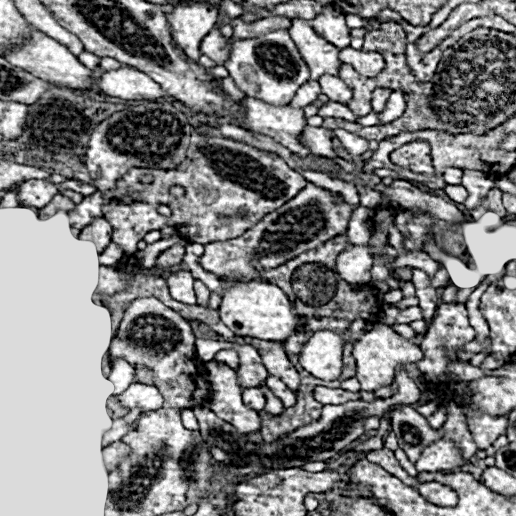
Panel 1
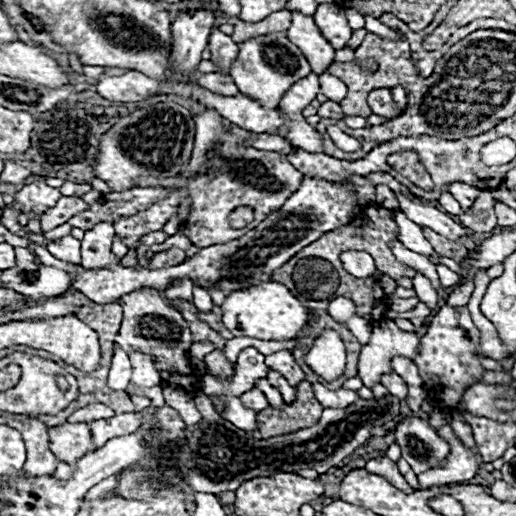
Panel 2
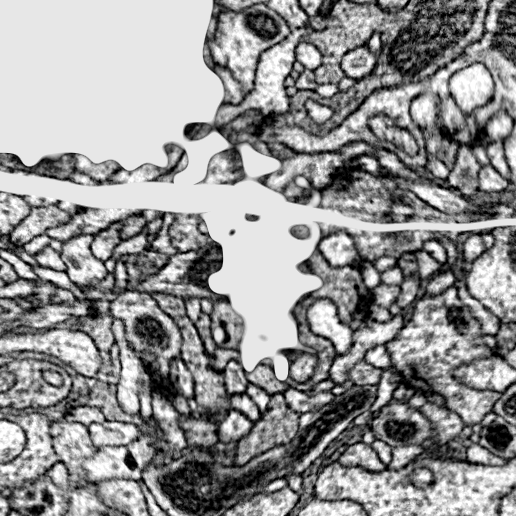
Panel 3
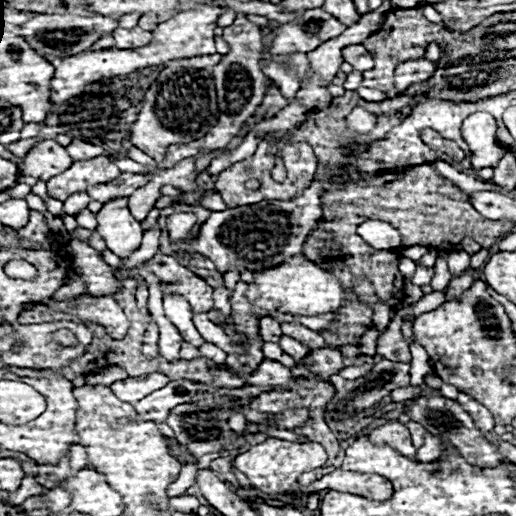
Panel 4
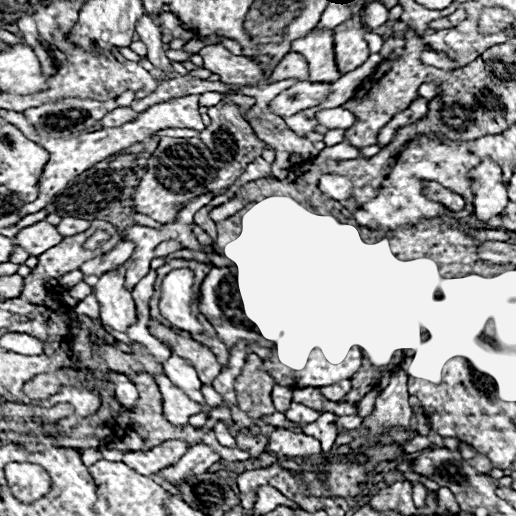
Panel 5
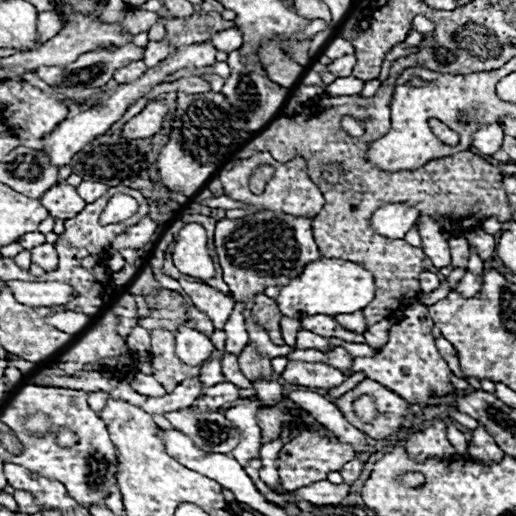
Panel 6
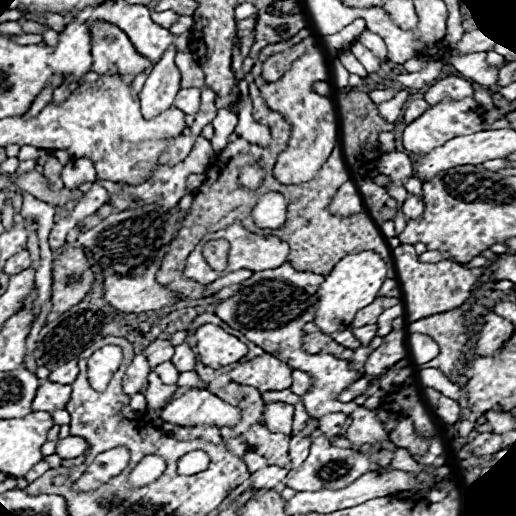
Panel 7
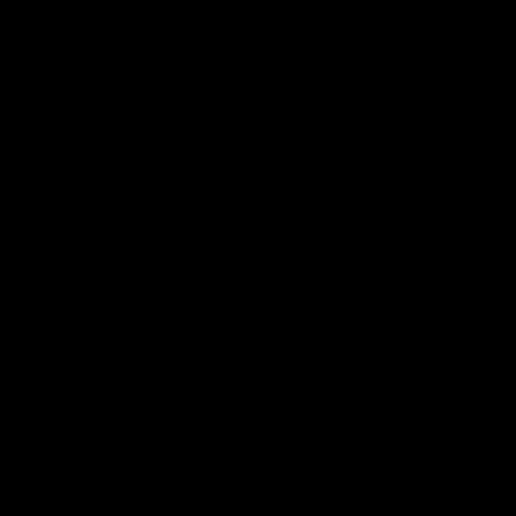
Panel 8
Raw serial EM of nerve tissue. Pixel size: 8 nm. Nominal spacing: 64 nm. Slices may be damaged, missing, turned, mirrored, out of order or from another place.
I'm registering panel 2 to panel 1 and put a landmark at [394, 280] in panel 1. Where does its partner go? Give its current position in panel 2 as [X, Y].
[394, 278]

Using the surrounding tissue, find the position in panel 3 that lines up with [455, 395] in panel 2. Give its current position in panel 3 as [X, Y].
[435, 372]

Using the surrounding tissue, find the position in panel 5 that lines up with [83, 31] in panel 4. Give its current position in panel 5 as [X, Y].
[76, 114]

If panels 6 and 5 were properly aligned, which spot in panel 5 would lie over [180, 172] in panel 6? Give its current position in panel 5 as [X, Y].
[162, 200]

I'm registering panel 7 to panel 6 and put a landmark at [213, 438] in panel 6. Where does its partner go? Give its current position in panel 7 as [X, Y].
[346, 467]

